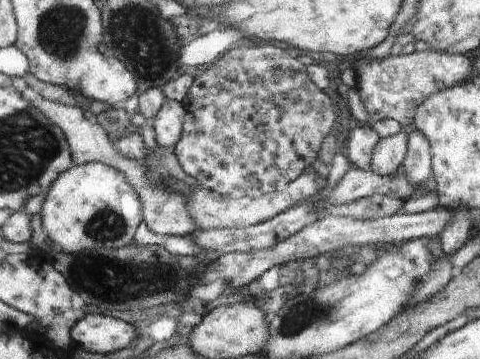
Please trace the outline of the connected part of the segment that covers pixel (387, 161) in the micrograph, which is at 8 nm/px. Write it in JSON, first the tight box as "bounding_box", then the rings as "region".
{"bounding_box":[370,131,409,177],"region":[[[404,131],[380,139],[370,161],[370,170],[374,174],[391,177],[406,159],[408,148],[409,137]]]}

